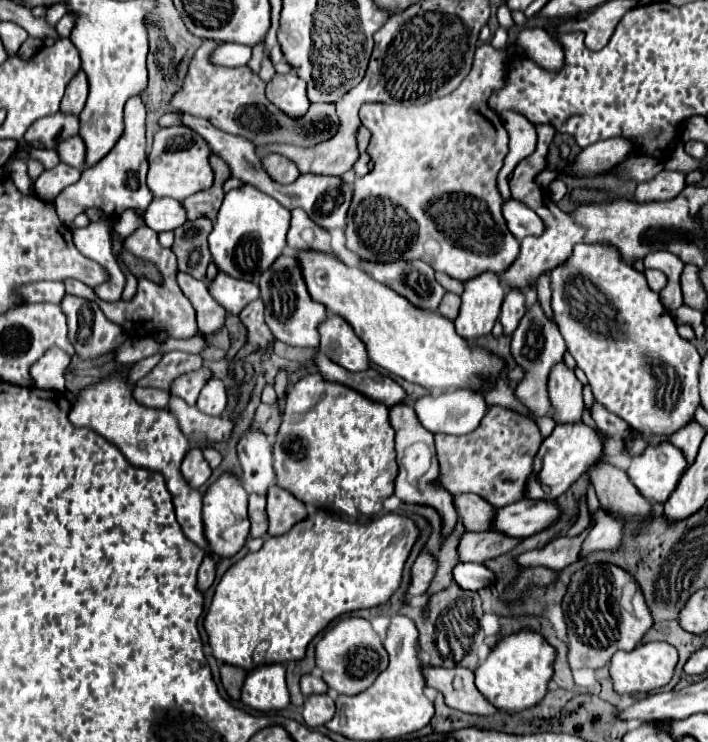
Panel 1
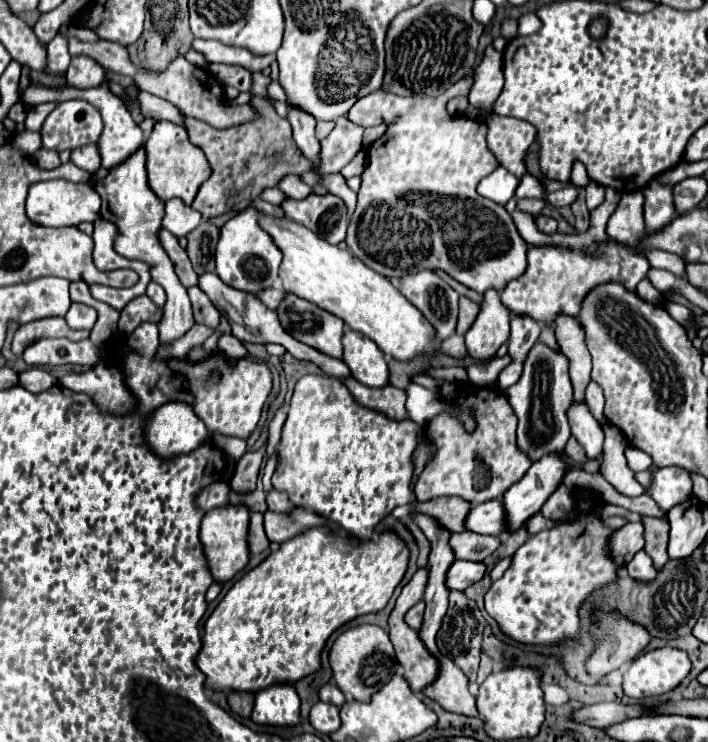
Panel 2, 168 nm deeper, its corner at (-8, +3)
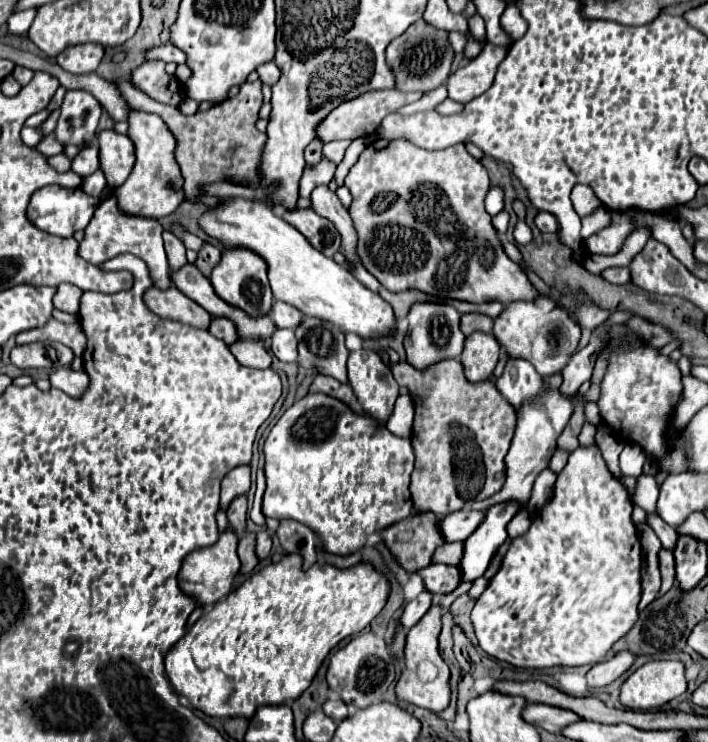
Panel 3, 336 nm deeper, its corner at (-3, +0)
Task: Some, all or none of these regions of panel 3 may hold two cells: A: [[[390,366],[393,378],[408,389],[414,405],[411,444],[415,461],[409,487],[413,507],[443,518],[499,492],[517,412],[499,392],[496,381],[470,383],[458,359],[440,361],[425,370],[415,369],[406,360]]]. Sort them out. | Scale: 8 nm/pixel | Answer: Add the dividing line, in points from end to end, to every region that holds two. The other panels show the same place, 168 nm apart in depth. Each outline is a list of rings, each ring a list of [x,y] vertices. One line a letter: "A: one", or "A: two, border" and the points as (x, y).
A: one

